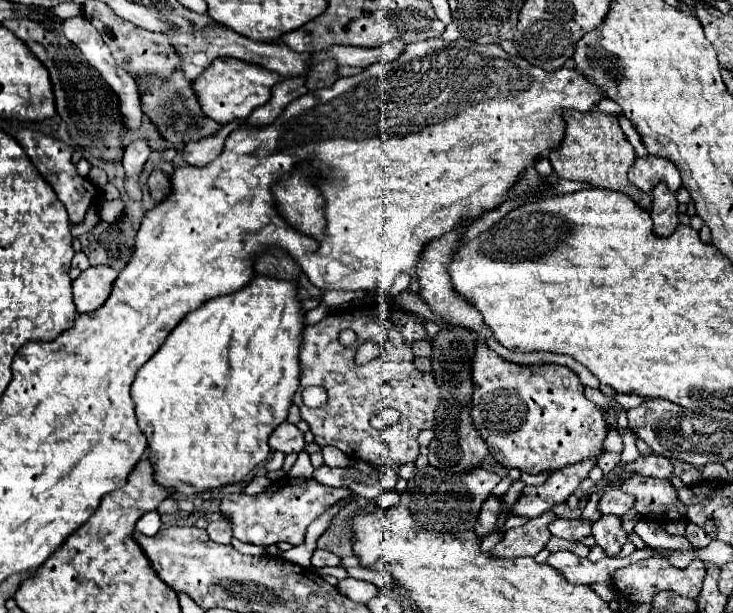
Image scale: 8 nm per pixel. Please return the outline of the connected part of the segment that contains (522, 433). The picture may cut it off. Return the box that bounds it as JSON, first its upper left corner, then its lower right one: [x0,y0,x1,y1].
[472,343,608,475]

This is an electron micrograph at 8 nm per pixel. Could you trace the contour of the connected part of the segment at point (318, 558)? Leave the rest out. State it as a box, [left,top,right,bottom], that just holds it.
[312,549,340,567]

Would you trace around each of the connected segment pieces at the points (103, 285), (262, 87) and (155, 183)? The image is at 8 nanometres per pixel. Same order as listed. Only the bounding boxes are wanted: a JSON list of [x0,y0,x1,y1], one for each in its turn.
[[72,265,118,313],[192,57,280,123],[148,169,172,203]]

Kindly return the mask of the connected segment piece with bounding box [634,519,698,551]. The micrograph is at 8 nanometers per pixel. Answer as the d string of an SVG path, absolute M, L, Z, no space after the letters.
M640 519L634 527L634 531L642 537L642 541L648 547L654 549L674 549L674 551L696 551L698 547L694 547L684 535L670 535L664 525L660 521L654 519Z

